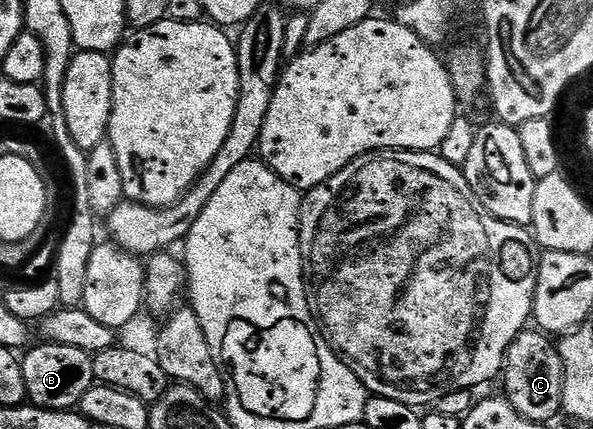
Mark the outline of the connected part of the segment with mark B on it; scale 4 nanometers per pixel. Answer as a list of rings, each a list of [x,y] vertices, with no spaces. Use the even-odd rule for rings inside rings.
[[[44,341],[38,344],[38,347],[30,346],[21,359],[26,400],[32,406],[48,411],[74,410],[95,385],[93,355],[83,349],[75,349],[75,345],[59,345]]]

